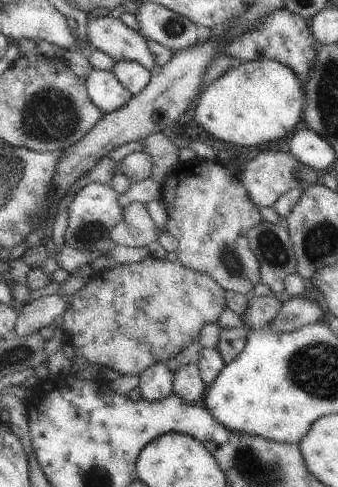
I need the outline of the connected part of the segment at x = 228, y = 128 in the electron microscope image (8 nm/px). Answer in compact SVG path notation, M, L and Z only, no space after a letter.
M263 59L231 67L200 92L195 100L196 122L220 141L254 147L283 141L300 123L305 105L304 83L294 71L278 61Z

